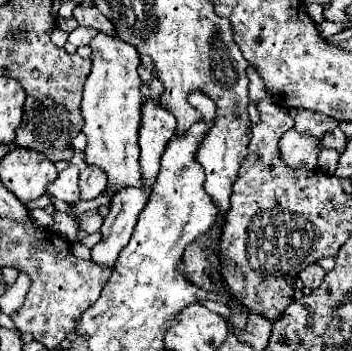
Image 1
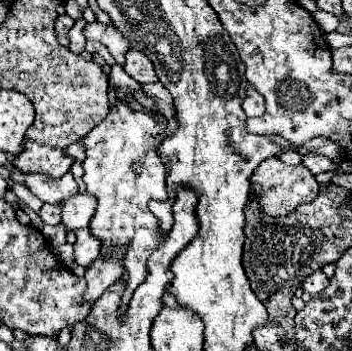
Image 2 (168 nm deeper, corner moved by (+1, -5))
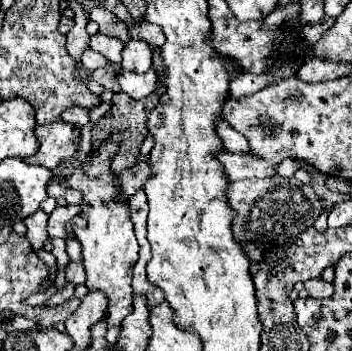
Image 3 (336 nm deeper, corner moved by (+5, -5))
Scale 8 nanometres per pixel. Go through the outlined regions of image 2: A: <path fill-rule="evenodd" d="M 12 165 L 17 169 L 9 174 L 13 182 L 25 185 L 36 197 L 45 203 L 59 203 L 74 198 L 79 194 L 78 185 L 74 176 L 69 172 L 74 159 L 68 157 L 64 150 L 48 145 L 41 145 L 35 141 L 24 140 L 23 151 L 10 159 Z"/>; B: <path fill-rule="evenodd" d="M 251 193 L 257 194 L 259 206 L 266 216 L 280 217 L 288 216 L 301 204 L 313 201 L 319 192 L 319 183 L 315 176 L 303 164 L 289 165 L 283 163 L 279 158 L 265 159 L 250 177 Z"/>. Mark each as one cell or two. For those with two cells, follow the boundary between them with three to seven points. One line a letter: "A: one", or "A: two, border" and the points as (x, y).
A: two, border (16, 171), (19, 170), (25, 173), (37, 172), (53, 178), (68, 172)
B: one

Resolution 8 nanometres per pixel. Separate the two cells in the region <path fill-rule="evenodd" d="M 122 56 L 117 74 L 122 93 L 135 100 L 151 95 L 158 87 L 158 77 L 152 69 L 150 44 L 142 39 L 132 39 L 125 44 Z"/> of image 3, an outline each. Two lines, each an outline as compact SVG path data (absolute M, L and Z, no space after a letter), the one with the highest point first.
M132 39L125 44L120 67L135 72L147 72L152 69L152 51L150 44L142 39Z
M119 67L117 81L122 93L135 100L151 95L158 87L158 77L153 69L135 72Z

